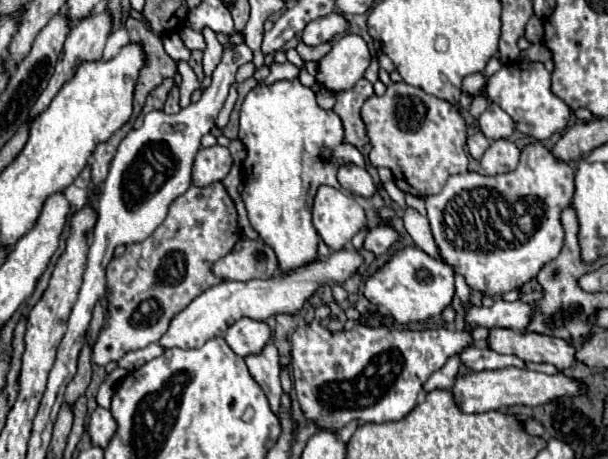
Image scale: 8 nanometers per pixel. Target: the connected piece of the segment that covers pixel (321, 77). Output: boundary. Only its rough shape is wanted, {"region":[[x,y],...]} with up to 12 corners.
{"region":[[344,34],[320,60],[316,80],[352,88],[370,66],[370,48]]}

